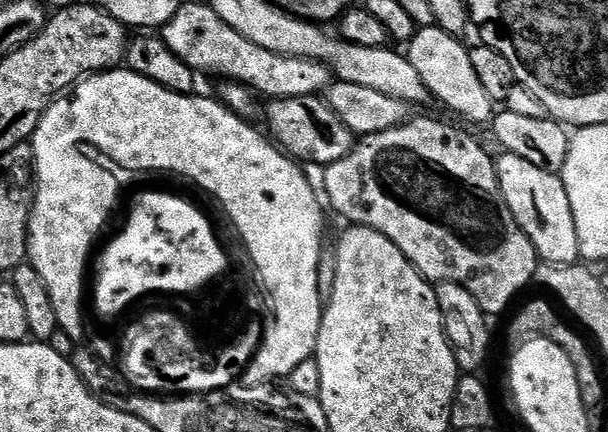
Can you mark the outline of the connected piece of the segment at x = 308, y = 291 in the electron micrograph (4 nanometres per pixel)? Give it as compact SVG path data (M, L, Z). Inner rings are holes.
M120 66L86 77L74 85L66 98L56 99L41 118L38 133L29 141L35 152L33 176L37 187L33 192L27 255L37 274L47 274L53 280L53 268L59 264L51 262L51 272L47 272L49 254L61 254L65 260L69 260L67 244L71 240L81 244L91 240L95 229L108 226L114 207L121 207L127 200L127 220L135 220L135 212L139 212L139 204L143 204L147 192L163 194L157 192L159 180L175 182L196 179L201 186L206 184L209 192L216 192L222 197L235 226L239 226L245 234L245 272L249 272L249 262L257 263L259 270L265 273L267 286L279 308L279 332L271 332L271 344L266 344L258 364L253 364L254 368L247 368L239 380L242 387L256 388L255 380L260 384L271 384L278 381L275 380L278 376L290 377L291 372L301 366L301 362L314 357L325 307L317 290L317 266L325 251L325 204L317 188L315 193L314 186L307 181L306 174L302 172L304 169L292 157L280 151L266 135L263 137L257 129L251 128L255 126L236 116L218 99L206 100L198 96L170 92L149 78ZM133 186L140 188L141 196Z

